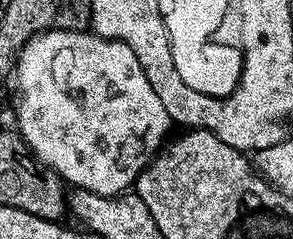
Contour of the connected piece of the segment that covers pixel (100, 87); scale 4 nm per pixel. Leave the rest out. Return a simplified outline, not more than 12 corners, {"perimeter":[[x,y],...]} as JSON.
{"perimeter":[[49,28],[16,57],[21,140],[127,193],[174,128],[134,50]]}

